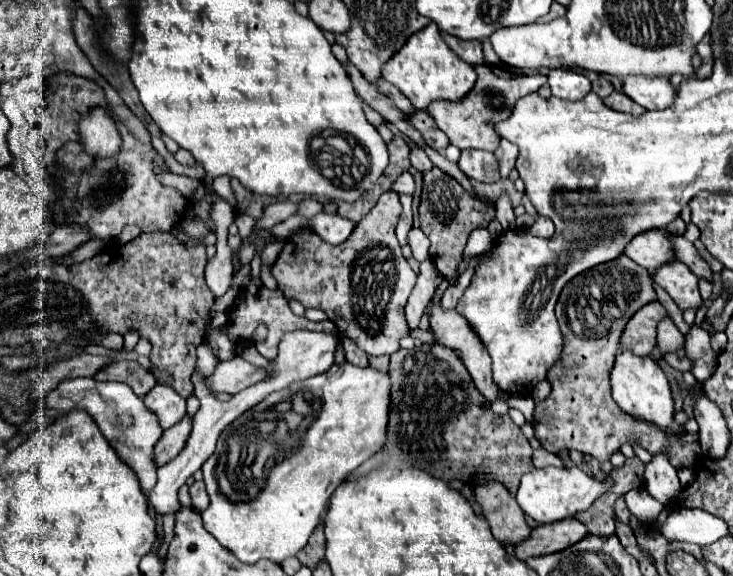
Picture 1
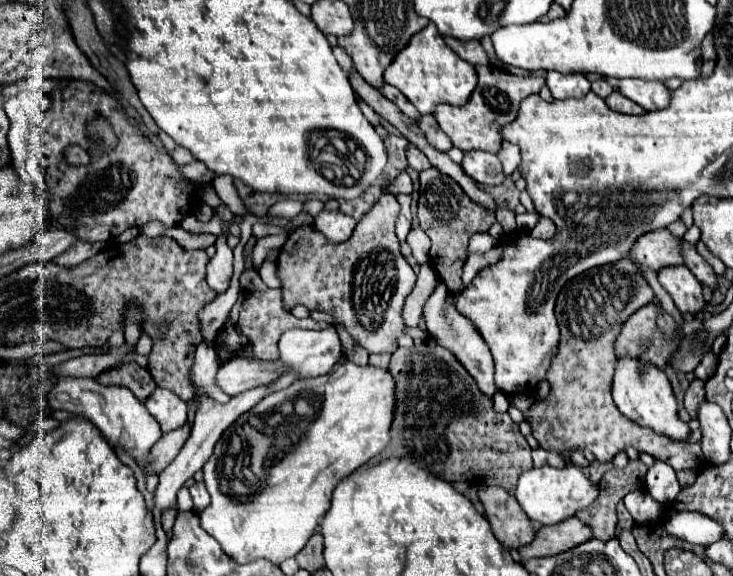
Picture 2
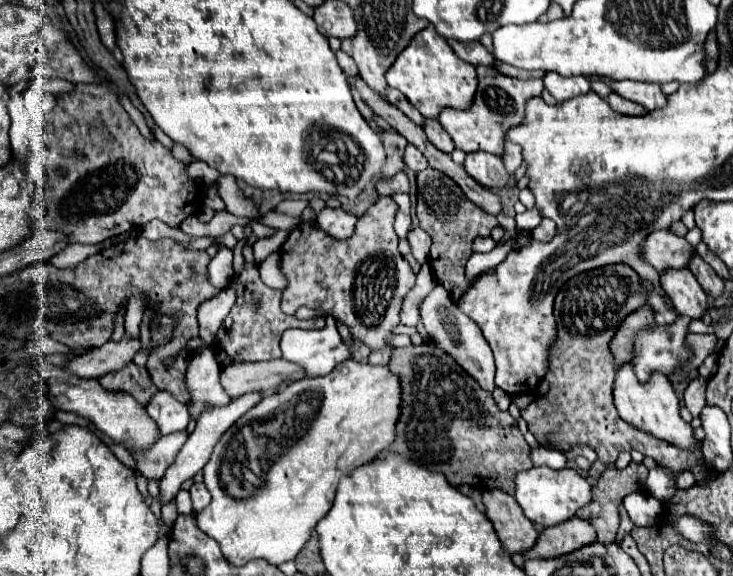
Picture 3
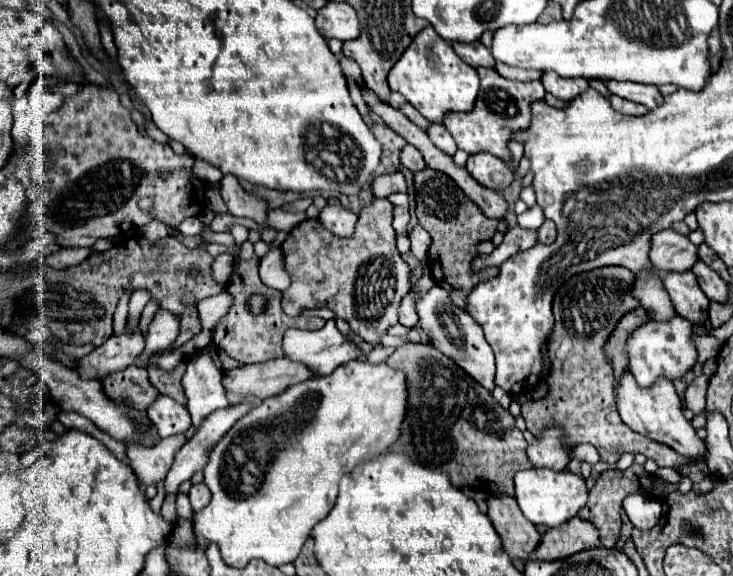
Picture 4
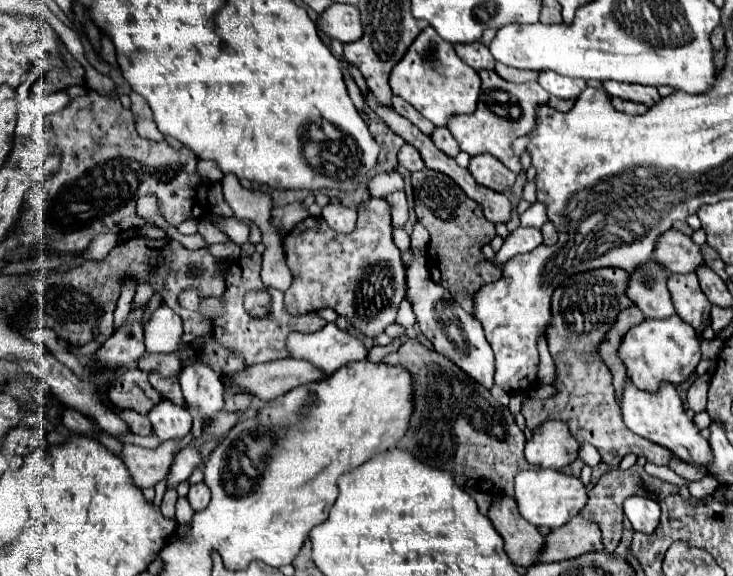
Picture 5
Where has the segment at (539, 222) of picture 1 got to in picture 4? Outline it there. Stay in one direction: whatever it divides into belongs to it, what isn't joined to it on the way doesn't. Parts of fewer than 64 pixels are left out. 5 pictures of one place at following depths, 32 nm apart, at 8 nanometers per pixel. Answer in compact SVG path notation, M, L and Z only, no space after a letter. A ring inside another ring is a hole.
M544 220L544 224L536 230L538 232L538 240L544 244L552 244L556 238L556 224L552 220Z

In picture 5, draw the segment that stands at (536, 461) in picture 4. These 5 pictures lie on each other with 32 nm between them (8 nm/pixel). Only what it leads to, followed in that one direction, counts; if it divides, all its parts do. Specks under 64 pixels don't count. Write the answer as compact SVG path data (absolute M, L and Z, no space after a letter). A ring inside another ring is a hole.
M544 422L542 430L536 430L532 440L526 444L526 460L552 470L568 466L576 458L578 442L564 428L564 422Z

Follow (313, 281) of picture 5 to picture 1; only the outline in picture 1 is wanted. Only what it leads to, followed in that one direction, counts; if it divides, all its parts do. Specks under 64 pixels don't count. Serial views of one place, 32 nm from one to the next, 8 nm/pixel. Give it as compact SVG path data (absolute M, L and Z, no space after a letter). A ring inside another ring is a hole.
M386 190L378 204L356 224L350 238L338 246L322 242L302 228L286 240L270 272L286 298L300 300L306 308L318 308L368 356L394 354L400 338L410 334L404 306L416 284L416 274L402 256L394 228L400 218L400 198Z

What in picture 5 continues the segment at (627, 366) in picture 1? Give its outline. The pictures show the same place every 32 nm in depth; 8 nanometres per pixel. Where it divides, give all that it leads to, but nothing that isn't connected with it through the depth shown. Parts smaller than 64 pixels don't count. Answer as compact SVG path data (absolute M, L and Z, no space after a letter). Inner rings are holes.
M626 378L626 386L622 390L620 398L620 412L624 418L624 424L638 436L648 438L650 442L656 442L668 450L672 450L680 460L690 464L708 464L712 458L710 444L706 438L698 434L698 428L694 422L686 416L680 396L676 394L674 386L662 386L658 394L650 394L648 390L638 390L636 386L630 386L630 378Z

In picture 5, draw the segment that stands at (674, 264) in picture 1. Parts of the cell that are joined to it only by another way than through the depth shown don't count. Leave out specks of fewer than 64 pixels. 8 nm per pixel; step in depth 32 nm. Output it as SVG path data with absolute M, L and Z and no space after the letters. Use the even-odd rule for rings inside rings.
M672 274L668 278L668 290L676 314L702 334L702 330L710 324L710 302L706 294L702 294L696 274Z

